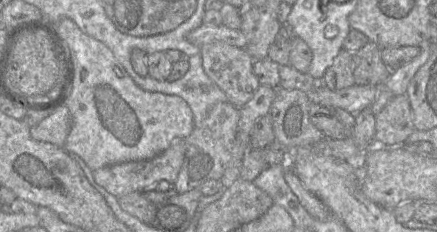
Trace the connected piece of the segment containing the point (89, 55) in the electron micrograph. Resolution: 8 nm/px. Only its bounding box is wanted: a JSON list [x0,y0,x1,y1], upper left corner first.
[49,17,194,171]

